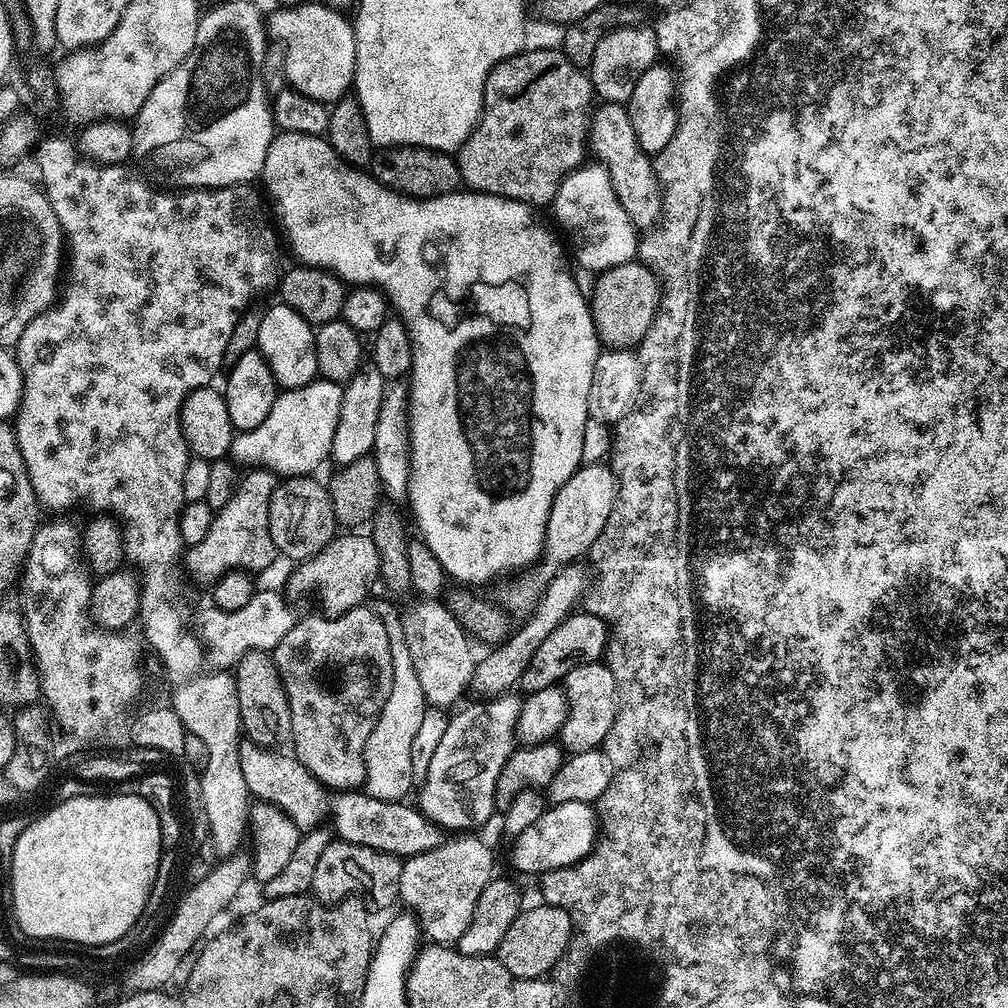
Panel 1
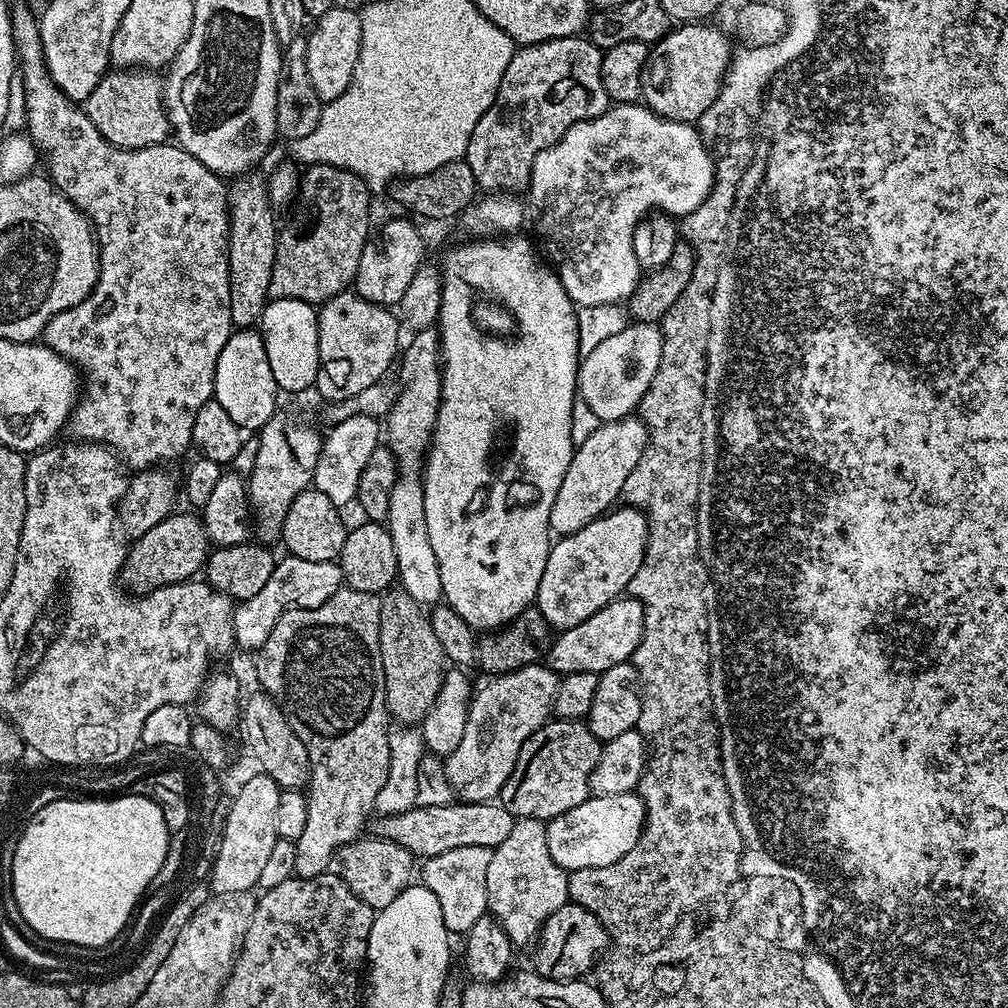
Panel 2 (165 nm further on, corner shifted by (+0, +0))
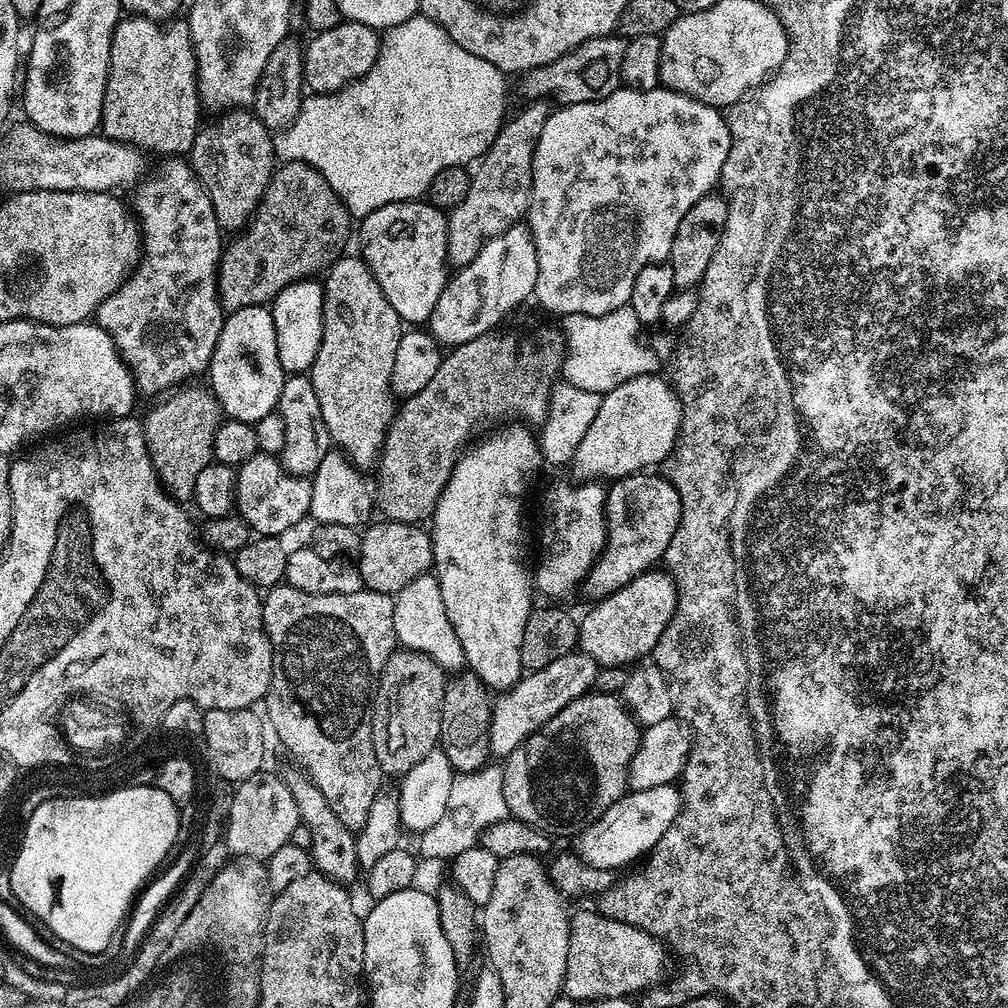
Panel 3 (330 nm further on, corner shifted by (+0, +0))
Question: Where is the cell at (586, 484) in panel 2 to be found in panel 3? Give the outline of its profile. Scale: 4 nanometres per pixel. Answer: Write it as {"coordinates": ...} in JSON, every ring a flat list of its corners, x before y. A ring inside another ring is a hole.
{"coordinates":[[662,377,630,378,630,382,601,395,598,415,590,422,590,430,586,430,570,465,571,471,580,475,577,477,615,482,641,470,655,469,655,464,663,465,680,434,680,400,676,389]]}

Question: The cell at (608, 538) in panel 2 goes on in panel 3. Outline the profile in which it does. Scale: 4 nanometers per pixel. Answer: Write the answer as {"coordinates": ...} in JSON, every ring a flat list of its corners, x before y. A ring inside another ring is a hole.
{"coordinates":[[641,470,615,481,607,493,604,517,608,523,608,537,582,585,582,592,592,602,614,594,638,578,638,574,655,569,663,561,666,546,670,546,670,538,674,538,674,530,678,530,682,514,678,490,674,490,663,474]]}

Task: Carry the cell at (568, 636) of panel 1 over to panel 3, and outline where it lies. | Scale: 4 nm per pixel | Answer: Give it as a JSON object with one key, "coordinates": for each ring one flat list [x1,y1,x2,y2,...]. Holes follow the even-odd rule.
{"coordinates":[[649,570,638,574,626,586,614,594,597,600,592,609,580,616,579,651,586,653,600,668,610,666,632,666,656,651,662,630,674,618,676,609,676,583,664,570]]}

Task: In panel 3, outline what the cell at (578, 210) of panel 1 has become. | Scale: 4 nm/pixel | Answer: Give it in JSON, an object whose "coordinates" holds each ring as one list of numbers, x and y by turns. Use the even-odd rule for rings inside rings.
{"coordinates":[[621,86,614,94,601,100,566,104,549,111,546,126,542,126,542,138,538,138,534,150,532,197,526,213,526,223,532,232,534,250,538,254,538,282,534,300,546,311,557,312,557,317,560,318,570,314,601,316,610,314,610,310,625,307,630,298,630,290,634,286,634,278,638,278,638,270,642,270,642,266,647,264,663,264,671,257,674,234,678,230,678,222,682,222,682,214,686,214,686,210,690,210,690,206,694,206,698,198,709,195,717,187,731,145,728,121,721,109,663,86,645,92]]}

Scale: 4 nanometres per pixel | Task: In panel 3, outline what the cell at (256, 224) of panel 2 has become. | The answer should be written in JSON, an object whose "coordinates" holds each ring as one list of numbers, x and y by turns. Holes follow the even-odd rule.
{"coordinates":[[234,108,217,115,213,120,216,120,213,124,205,123,197,132,190,153,190,163,194,174,200,179,200,184,206,190,206,194,214,206,214,218,218,218,221,229,225,233,236,234,247,225,255,214,262,194,272,177,274,171,272,136,268,127,251,110]]}

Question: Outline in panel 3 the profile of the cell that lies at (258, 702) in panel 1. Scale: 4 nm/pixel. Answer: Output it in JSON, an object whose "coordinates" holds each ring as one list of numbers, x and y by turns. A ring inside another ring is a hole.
{"coordinates":[[300,770,295,771,287,774,286,781,294,796,294,801,297,802,300,823,310,828,310,851,315,871,332,880,337,880,339,884,351,885,350,882,355,878,356,872,361,871,353,829,347,828,342,822,342,818,338,818,338,814,334,814,334,810,326,802,322,790,318,790,311,775]]}

